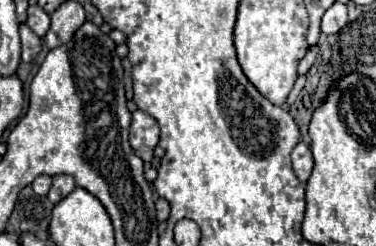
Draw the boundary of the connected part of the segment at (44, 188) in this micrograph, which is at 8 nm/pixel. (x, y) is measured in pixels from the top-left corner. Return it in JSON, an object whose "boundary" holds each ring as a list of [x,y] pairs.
{"boundary":[[[38,176],[34,182],[32,182],[32,190],[38,194],[38,196],[46,196],[48,190],[52,186],[52,178],[50,176]]]}

